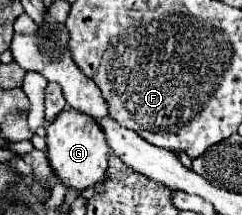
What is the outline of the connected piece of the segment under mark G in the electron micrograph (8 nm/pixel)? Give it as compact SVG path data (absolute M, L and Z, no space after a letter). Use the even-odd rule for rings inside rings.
M75 108L59 112L59 116L49 124L47 128L47 156L55 170L55 174L61 178L63 184L75 190L85 190L93 186L95 182L105 178L105 170L109 166L109 144L105 138L105 132L95 120Z

